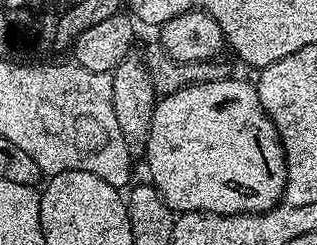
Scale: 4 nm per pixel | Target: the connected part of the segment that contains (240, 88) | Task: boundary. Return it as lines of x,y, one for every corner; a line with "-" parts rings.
221,80
193,84
176,94
161,97
152,114
152,134
144,163
150,167
149,179
175,213
211,212
221,216
267,212
282,198
286,188
286,155
282,140
270,115
258,97
257,87
246,80

